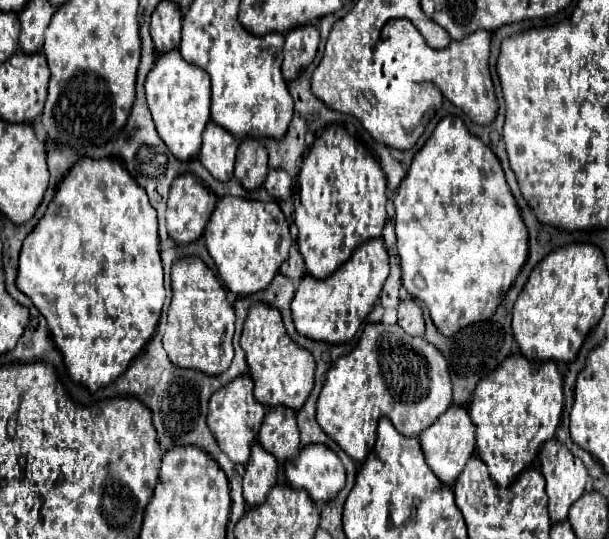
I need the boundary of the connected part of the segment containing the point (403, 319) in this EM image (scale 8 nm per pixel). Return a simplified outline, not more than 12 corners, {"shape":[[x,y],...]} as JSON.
{"shape":[[400,300],[398,324],[412,336],[424,336],[424,316],[412,300]]}

